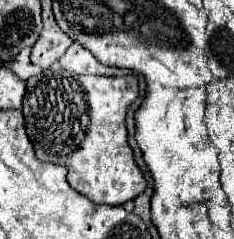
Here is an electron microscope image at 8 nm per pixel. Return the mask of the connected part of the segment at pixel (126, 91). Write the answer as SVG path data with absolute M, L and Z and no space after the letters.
M44 70L38 76L32 76L26 82L24 106L22 114L26 120L26 130L30 142L34 144L36 156L42 162L54 162L68 168L68 184L88 196L94 204L120 206L128 200L140 196L146 188L146 180L142 184L142 172L134 162L132 148L126 138L126 112L130 104L138 98L138 80L136 76L74 76L70 72L52 72Z

